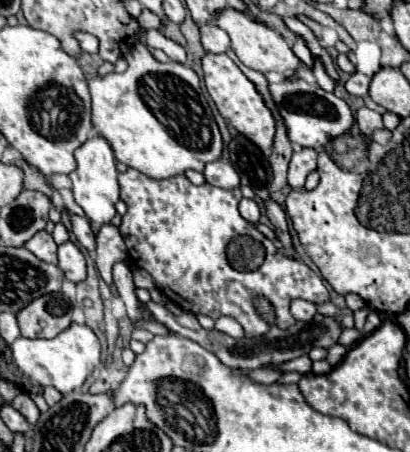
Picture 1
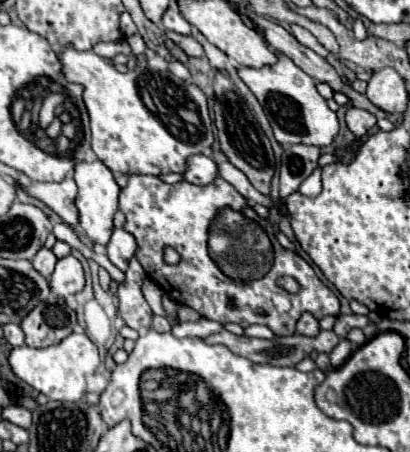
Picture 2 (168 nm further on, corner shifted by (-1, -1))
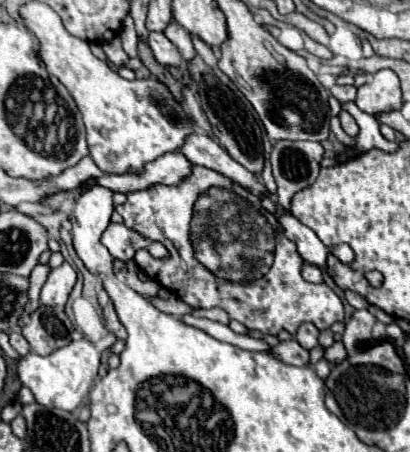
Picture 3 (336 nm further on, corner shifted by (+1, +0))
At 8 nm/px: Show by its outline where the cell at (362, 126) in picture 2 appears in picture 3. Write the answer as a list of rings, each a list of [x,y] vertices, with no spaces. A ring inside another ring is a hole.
[[[340,111],[340,123],[342,123],[342,129],[350,135],[350,137],[356,137],[358,135],[358,125],[356,125],[356,121],[354,121],[354,117],[350,115],[350,113],[346,113],[346,111]]]

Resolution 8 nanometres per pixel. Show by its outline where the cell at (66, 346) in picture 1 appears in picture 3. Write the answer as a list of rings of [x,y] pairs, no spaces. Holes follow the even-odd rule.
[[[78,339],[44,357],[30,351],[26,357],[18,361],[18,379],[22,381],[24,387],[28,387],[34,393],[40,405],[74,411],[82,403],[82,397],[92,389],[98,377],[98,367],[100,367],[98,347],[88,339]]]

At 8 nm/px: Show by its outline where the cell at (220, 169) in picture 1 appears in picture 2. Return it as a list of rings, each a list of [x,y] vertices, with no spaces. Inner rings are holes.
[[[196,154],[192,158],[188,158],[188,170],[184,170],[182,178],[190,184],[210,184],[214,178],[218,176],[216,164],[202,154]]]

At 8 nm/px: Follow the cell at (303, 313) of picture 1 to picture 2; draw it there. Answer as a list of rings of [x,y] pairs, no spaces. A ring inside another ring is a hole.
[[[302,314],[302,318],[298,320],[298,326],[296,326],[296,332],[304,334],[304,336],[316,336],[320,332],[318,320],[312,314]]]

